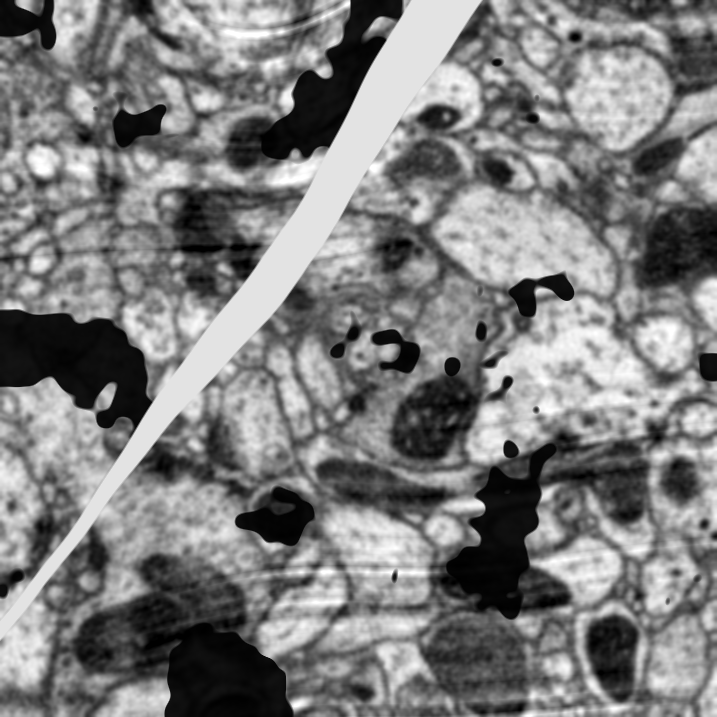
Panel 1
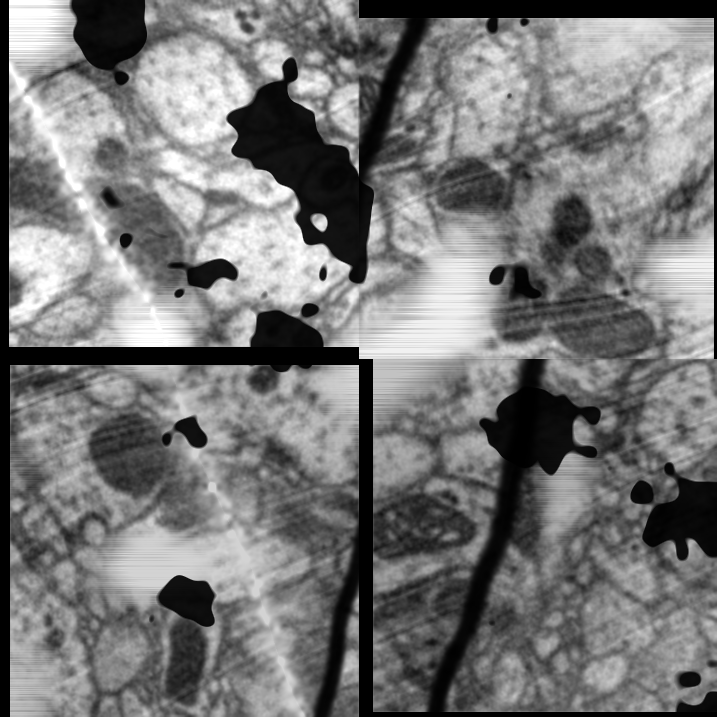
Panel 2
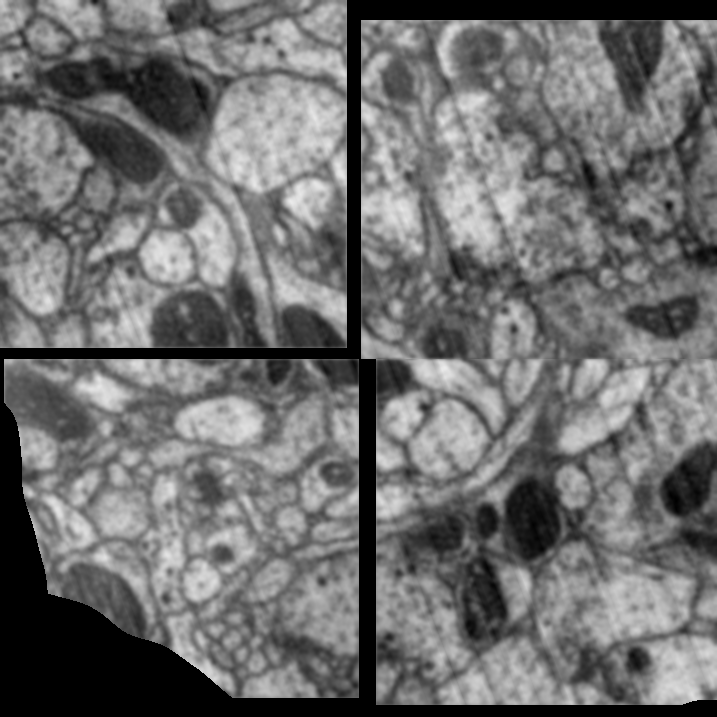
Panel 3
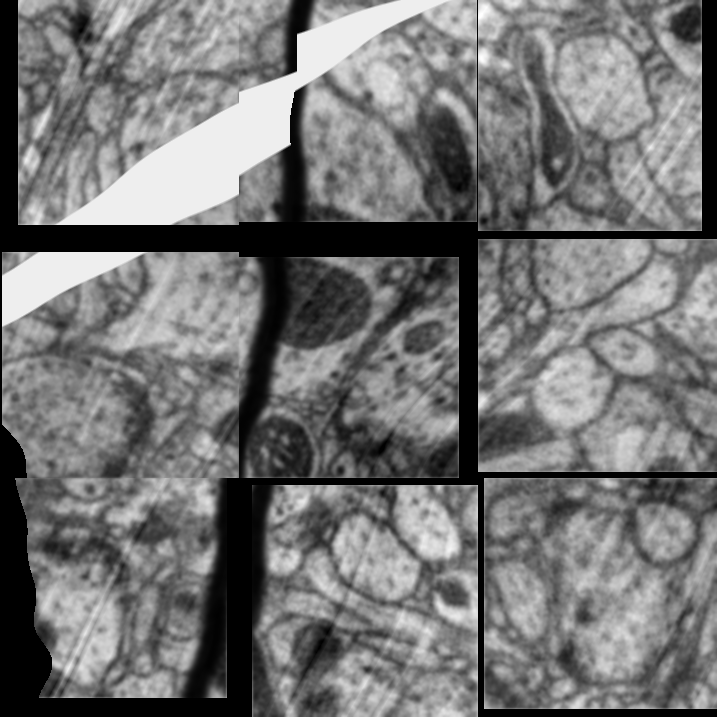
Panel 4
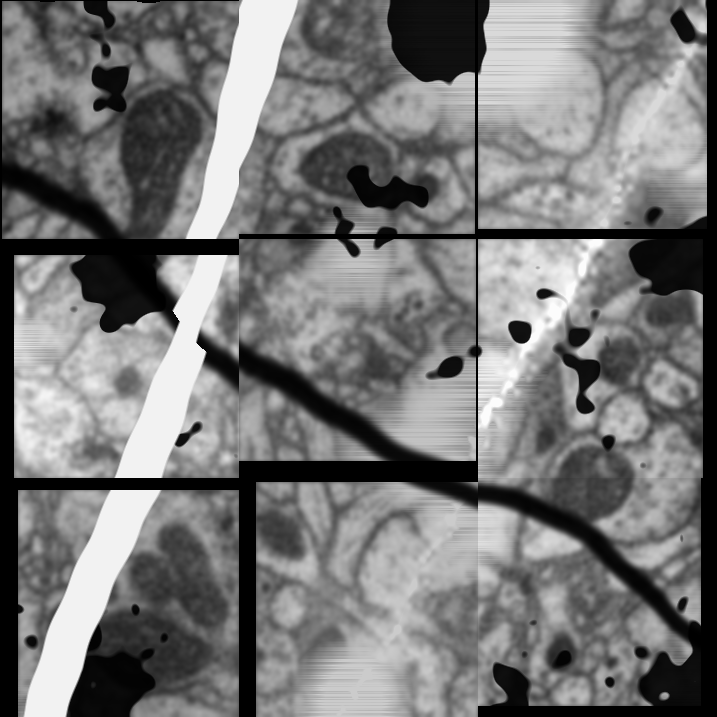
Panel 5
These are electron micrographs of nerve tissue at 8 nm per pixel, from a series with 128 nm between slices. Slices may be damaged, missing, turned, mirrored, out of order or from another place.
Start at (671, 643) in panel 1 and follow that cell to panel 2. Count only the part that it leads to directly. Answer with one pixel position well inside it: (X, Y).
(122, 649)

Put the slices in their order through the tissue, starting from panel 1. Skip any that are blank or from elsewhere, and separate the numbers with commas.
1, 2, 5, 3, 4

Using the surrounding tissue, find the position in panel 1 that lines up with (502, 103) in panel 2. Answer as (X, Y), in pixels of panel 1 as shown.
(245, 427)

